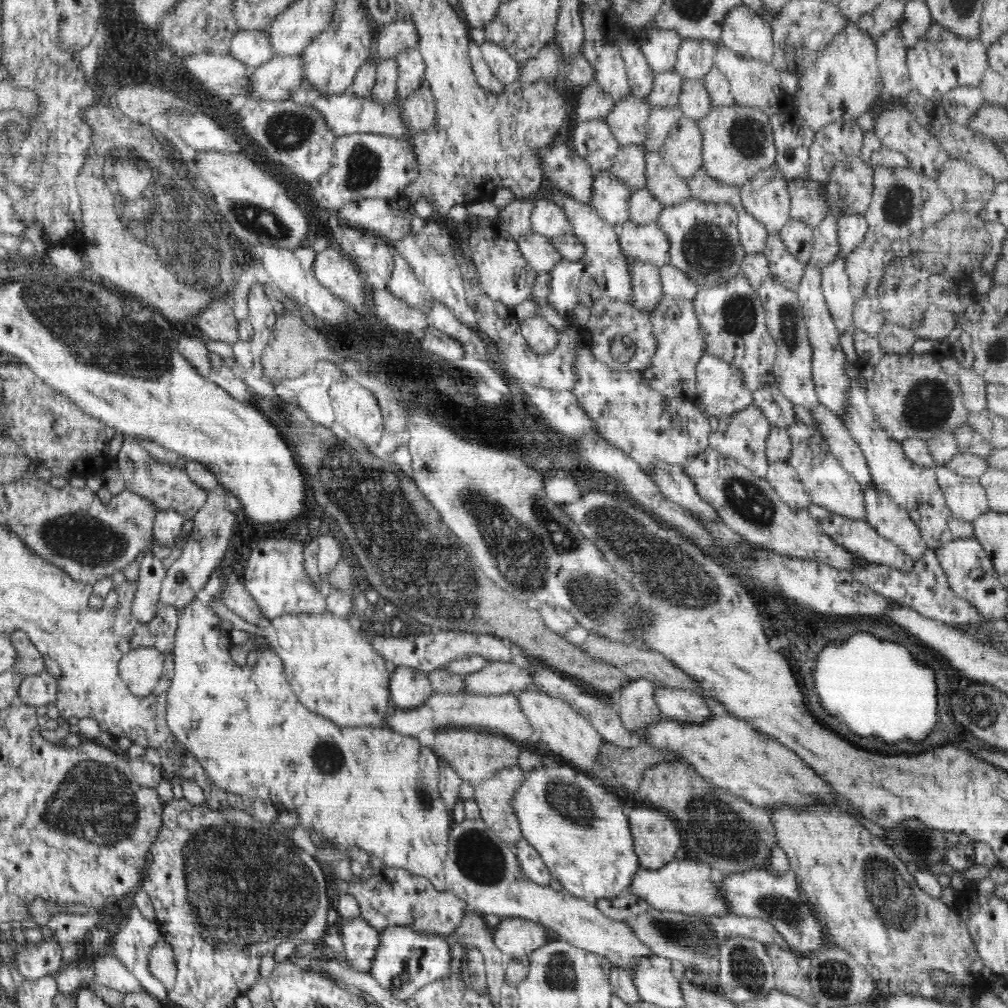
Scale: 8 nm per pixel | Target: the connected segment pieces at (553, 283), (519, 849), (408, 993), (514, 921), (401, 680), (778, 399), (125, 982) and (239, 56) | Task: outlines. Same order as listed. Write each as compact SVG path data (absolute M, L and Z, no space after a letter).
M562 192L550 198L568 217L573 228L572 234L586 249L584 258L577 261L562 258L551 270L550 292L548 292L551 308L556 308L560 316L572 317L573 310L578 304L590 309L592 304L602 297L631 304L629 263L622 255L615 227L600 218L589 204L578 202Z
M520 837L513 848L521 872L526 874L536 884L549 886L551 874L545 862L541 859L539 852L535 848L532 848L524 837Z
M390 926L386 930L380 930L380 947L376 948L376 956L372 962L372 970L370 973L378 983L390 990L394 997L398 1000L406 1000L413 998L415 992L420 990L423 986L435 980L443 979L449 975L449 968L451 965L451 947L447 944L447 937L440 937L440 935L426 935L419 932L419 930L412 930L407 926Z
M502 917L495 928L493 940L500 951L518 958L529 956L550 942L551 934L540 923L520 917Z
M397 667L390 683L391 701L400 710L424 705L435 694L427 676L414 668Z
M776 384L755 390L752 396L753 405L761 410L772 426L786 428L798 421L794 403L781 393Z
M106 956L96 960L86 961L94 967L94 983L100 983L114 990L121 992L123 995L130 992L143 992L143 986L140 981L116 958Z
M238 29L231 38L229 54L252 69L274 56L265 30Z

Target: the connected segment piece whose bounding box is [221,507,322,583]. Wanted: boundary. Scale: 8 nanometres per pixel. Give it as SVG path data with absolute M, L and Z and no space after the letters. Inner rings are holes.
M243 507L234 511L236 521L232 530L232 536L226 548L226 555L231 554L230 558L222 559L224 564L231 564L236 570L234 574L236 579L243 582L244 573L242 563L248 560L251 551L257 546L263 538L270 537L294 537L298 541L302 541L305 548L314 537L320 536L322 532L320 528L308 528L305 520L302 522L290 522L290 524L282 524L282 522L274 522L274 524L256 524L252 519L248 518Z

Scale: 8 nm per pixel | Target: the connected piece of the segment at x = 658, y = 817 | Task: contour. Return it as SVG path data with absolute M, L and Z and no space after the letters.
M630 802L624 804L624 814L628 814L640 867L656 870L676 858L680 830L670 816L652 808L630 806Z

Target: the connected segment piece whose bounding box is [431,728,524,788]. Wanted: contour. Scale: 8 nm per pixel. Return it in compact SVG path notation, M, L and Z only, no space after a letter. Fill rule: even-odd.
M455 728L435 730L434 740L434 747L431 748L434 754L439 760L445 760L462 780L466 780L474 788L496 771L517 766L518 754L524 749L520 744L500 735Z

